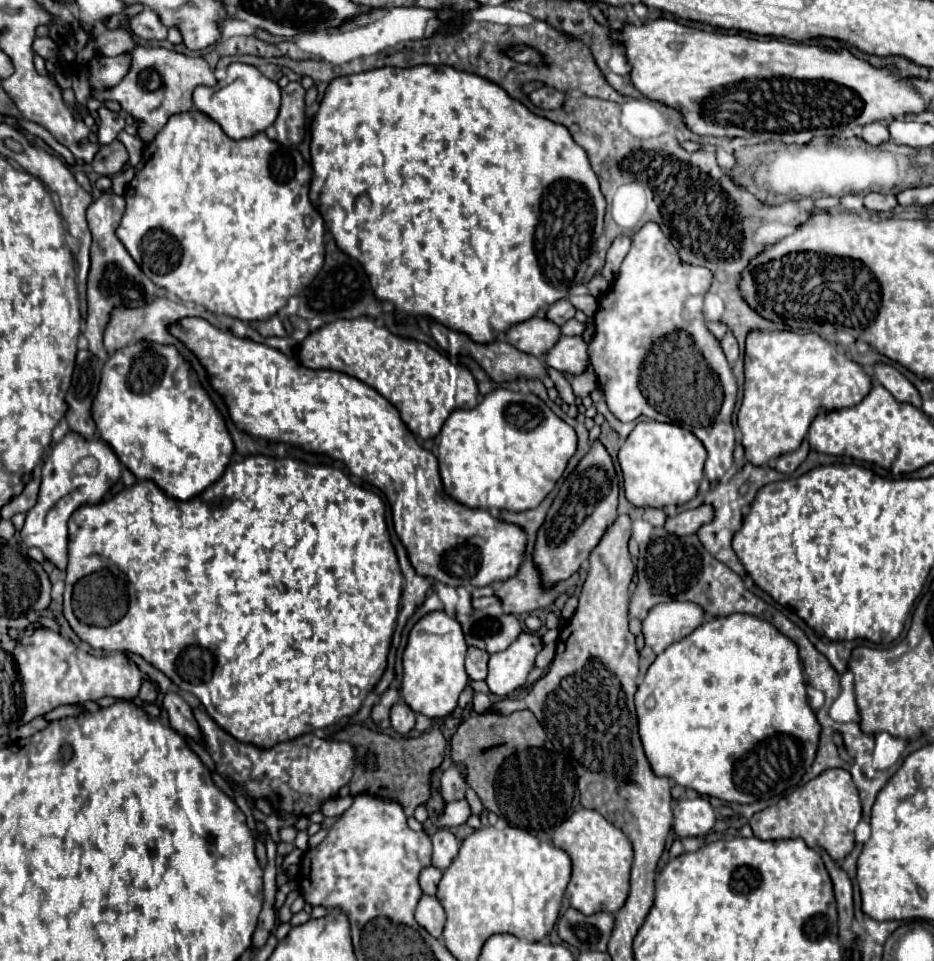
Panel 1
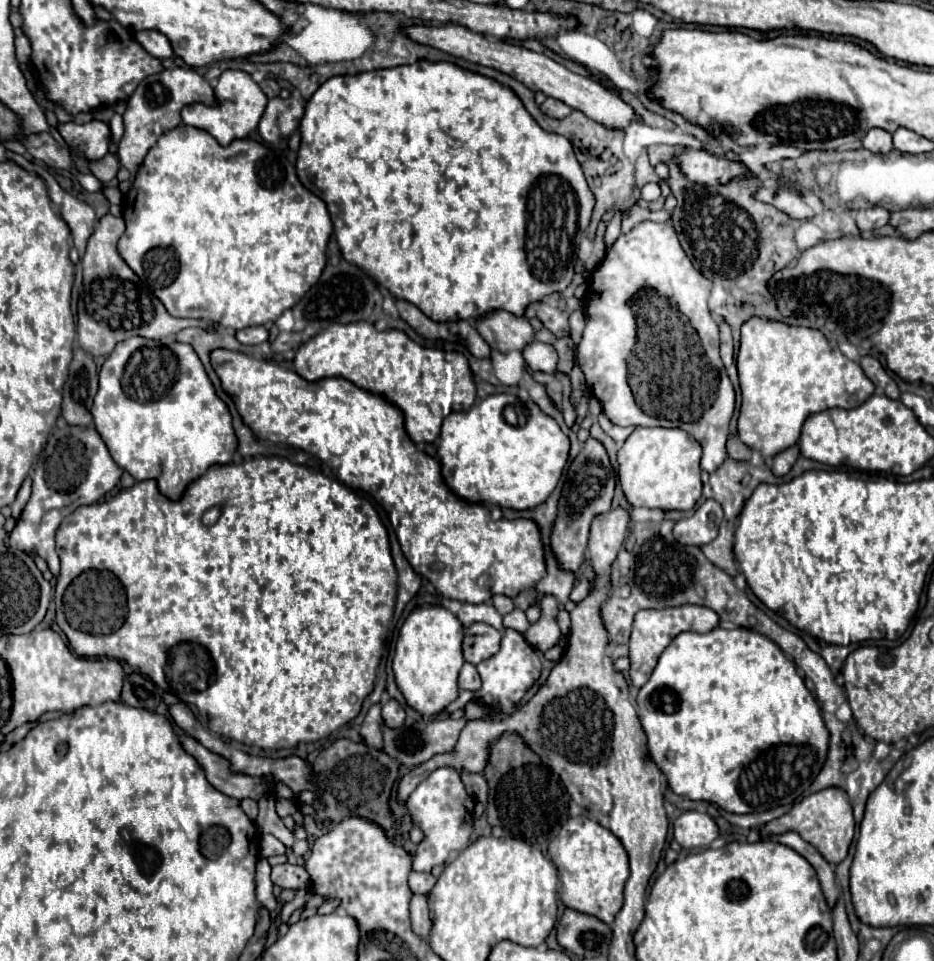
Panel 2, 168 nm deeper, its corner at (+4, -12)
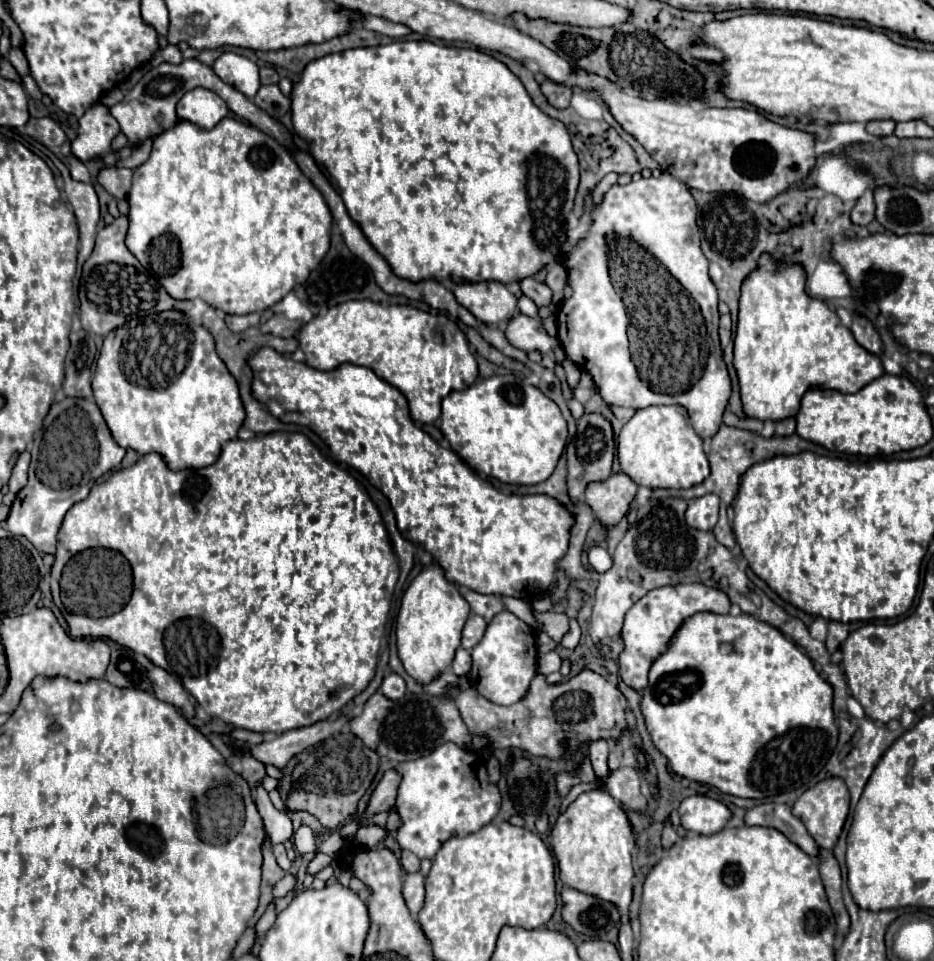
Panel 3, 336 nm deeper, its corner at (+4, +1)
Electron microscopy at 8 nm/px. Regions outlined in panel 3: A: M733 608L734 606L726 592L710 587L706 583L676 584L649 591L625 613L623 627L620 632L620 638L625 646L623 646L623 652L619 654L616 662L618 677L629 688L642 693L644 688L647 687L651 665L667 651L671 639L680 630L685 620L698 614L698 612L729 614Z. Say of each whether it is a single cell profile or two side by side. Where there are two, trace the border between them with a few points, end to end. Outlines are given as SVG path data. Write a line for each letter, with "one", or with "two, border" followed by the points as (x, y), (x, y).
A: one

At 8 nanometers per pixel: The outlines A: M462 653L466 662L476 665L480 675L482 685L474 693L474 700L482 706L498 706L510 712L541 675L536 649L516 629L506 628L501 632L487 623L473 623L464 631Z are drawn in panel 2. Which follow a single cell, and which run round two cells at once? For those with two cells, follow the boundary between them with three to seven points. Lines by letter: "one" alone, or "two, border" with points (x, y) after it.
A: two, border (502, 632), (498, 650), (476, 666)

